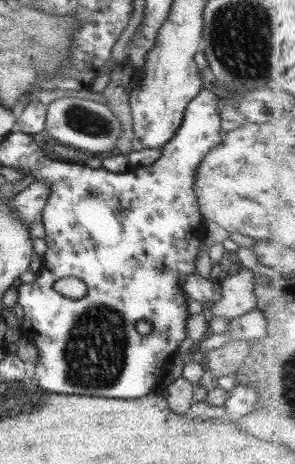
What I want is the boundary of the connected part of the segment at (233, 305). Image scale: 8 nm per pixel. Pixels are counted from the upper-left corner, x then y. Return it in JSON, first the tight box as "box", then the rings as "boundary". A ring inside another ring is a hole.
{"box":[210,261,256,322],"boundary":[[[248,261],[236,274],[225,278],[219,288],[219,301],[210,308],[212,315],[223,317],[225,321],[230,322],[255,308],[254,276],[256,272],[255,267]]]}

